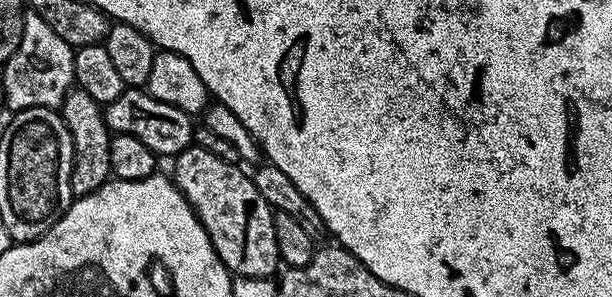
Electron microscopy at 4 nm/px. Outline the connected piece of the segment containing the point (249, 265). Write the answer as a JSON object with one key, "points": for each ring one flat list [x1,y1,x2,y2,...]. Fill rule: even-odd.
{"points":[[196,146,178,152,172,164,171,179,187,198,203,230,207,230,207,238,211,238,211,246,223,266,234,277,272,277,281,264,279,242,275,242,274,211,267,198,255,190,252,175,244,172,244,167]]}

